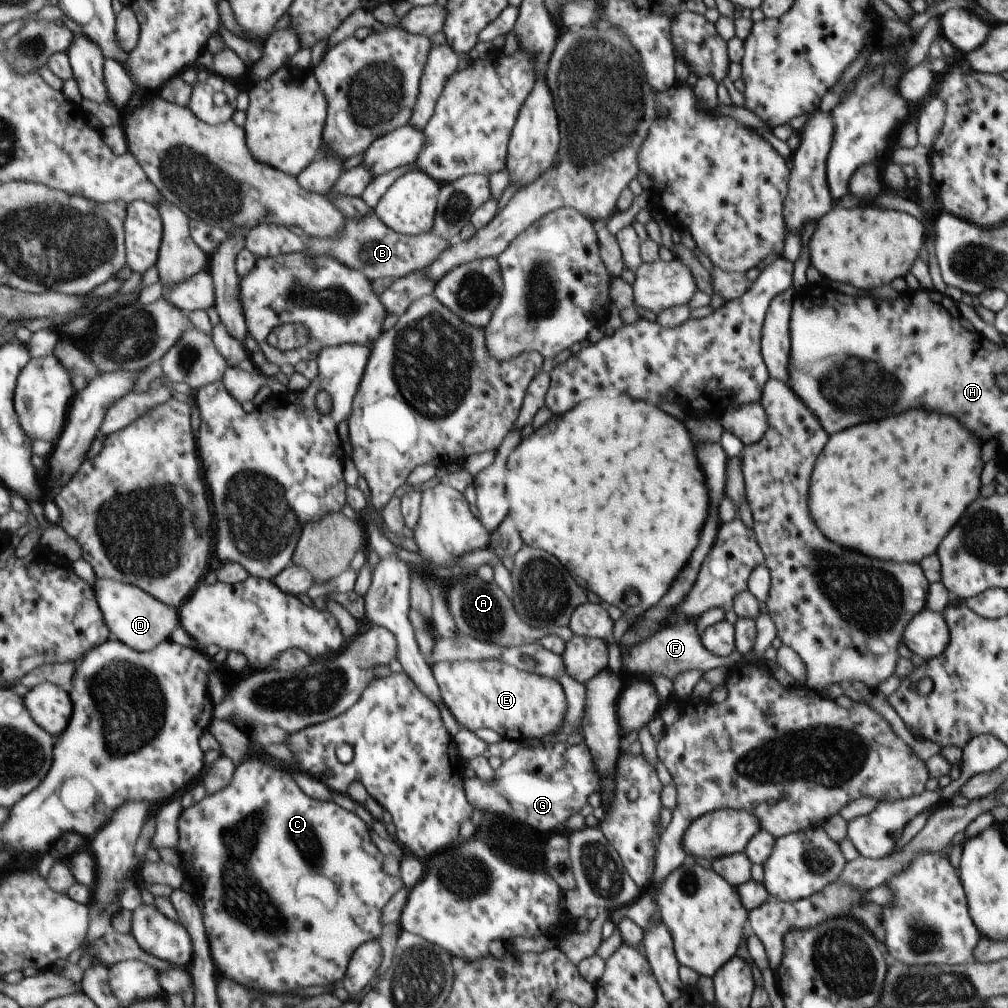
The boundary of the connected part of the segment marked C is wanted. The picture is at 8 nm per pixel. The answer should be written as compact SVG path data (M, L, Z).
M249 757L238 767L234 782L228 788L224 788L218 794L208 796L198 806L184 809L178 826L180 826L180 846L177 851L181 856L181 864L187 878L197 886L199 896L205 902L205 920L214 960L216 960L218 968L222 964L222 972L226 976L230 976L236 982L242 982L245 987L257 991L262 990L282 995L299 988L325 987L334 985L340 980L344 981L348 976L350 964L352 964L357 950L366 942L377 940L381 936L384 928L382 908L396 896L398 890L404 888L401 878L390 876L384 872L382 854L372 844L370 832L358 814L342 808L337 803L324 802L324 800L314 798L313 795L306 794L306 791L302 790L302 786L298 784L298 780L294 778L293 771L282 770L282 768L262 762L262 760L253 760Z

